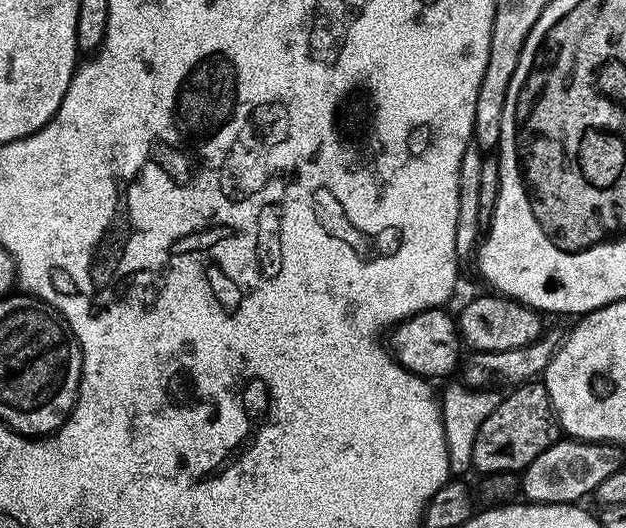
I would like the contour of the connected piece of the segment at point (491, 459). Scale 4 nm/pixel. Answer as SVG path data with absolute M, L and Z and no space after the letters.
M542 380L525 381L514 386L511 394L504 396L495 411L481 424L473 441L472 466L480 474L513 472L522 474L524 469L548 449L560 436L561 430L551 412L549 391Z

